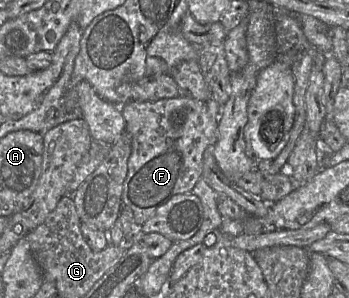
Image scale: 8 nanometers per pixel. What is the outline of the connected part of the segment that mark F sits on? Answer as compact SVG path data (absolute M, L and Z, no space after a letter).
M187 96L160 99L157 101L131 101L123 104L122 115L126 132L131 140L127 176L123 184L122 203L129 208L136 224L142 226L161 205L171 197L192 193L203 174L203 154L208 146L217 142L218 120L221 105L214 99L196 100Z

